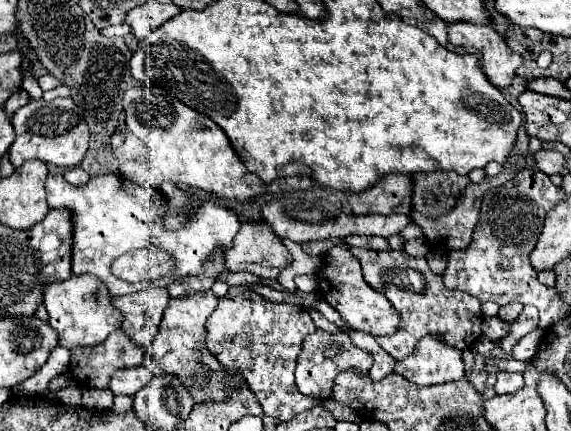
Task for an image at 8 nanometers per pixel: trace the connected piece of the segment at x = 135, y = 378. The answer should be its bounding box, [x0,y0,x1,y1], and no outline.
[110,364,152,396]

